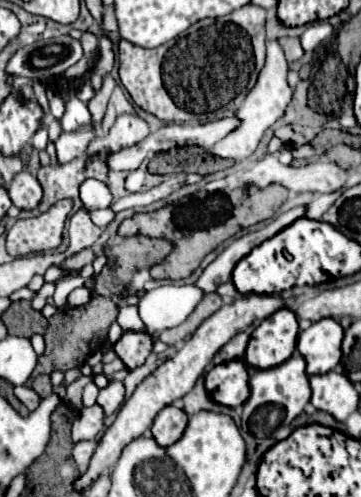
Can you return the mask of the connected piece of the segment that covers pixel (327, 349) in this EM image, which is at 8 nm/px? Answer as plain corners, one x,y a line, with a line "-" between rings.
333,319
315,321
297,339
297,351
307,363
307,375
329,373
341,359
343,329

